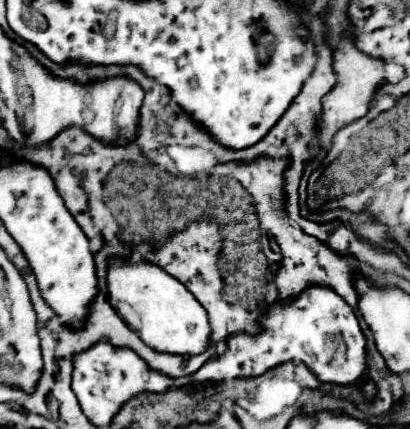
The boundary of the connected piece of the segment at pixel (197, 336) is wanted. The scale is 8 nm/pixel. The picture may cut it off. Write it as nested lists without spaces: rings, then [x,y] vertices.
[[[128,259],[110,261],[108,295],[108,301],[118,311],[118,315],[154,351],[174,355],[200,355],[210,347],[212,325],[208,313],[178,279],[162,271],[158,265],[144,261],[134,265]]]

